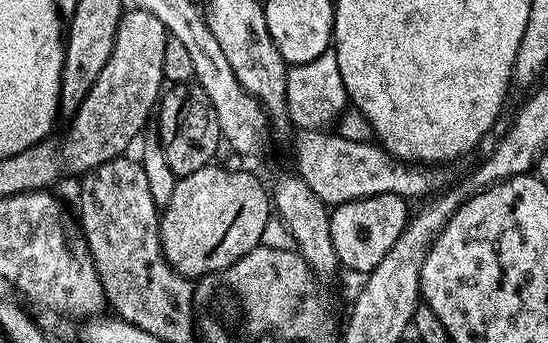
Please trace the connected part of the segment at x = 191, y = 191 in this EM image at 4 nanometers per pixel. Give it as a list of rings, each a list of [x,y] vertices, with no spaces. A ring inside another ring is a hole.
[[[218,163],[204,166],[200,171],[192,171],[186,177],[179,177],[172,199],[161,210],[158,222],[158,238],[166,262],[182,277],[197,279],[206,273],[215,273],[248,255],[257,245],[262,244],[261,235],[265,224],[272,218],[272,197],[250,173],[238,169],[221,169]]]

